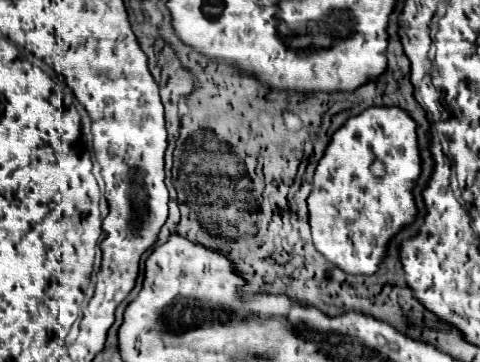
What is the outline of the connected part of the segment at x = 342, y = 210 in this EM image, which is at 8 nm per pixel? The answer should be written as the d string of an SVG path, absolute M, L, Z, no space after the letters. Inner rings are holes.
M367 108L359 116L349 118L331 138L323 158L317 164L313 176L313 190L307 200L309 204L309 224L313 232L315 248L337 268L347 274L375 274L383 254L387 250L387 242L407 224L411 224L417 216L417 206L413 200L413 186L421 174L421 160L417 150L417 134L415 122L401 108ZM381 160L385 164L387 174L377 178L371 174L369 166Z

